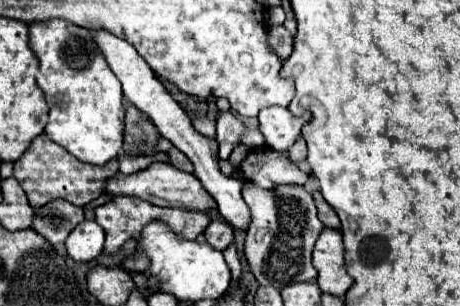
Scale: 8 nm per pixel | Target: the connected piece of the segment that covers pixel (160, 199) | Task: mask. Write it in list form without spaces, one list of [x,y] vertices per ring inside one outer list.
[[[153,162],[149,168],[133,172],[133,174],[121,174],[117,172],[113,178],[105,182],[105,192],[107,196],[137,196],[141,200],[147,200],[155,206],[171,206],[171,208],[183,208],[183,210],[215,210],[217,204],[209,196],[209,192],[201,186],[201,182],[187,172],[177,170],[171,164],[163,162]]]

